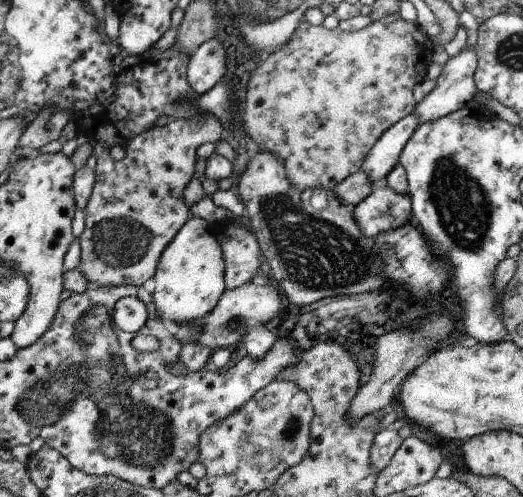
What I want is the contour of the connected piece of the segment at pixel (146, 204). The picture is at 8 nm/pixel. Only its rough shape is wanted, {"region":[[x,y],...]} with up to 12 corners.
{"region":[[210,113],[154,126],[120,161],[94,145],[78,264],[142,286],[192,216]]}

